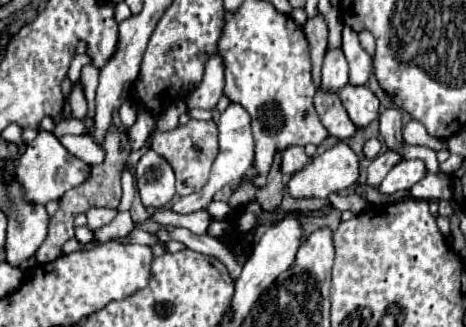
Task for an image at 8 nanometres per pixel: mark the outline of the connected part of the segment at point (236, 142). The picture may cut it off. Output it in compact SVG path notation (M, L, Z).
M232 102L220 116L218 120L218 142L220 142L220 154L212 166L212 178L210 182L202 188L202 192L194 192L190 196L184 196L180 200L176 200L172 204L170 210L174 210L176 214L192 214L198 212L202 208L206 208L212 200L212 196L226 184L234 184L238 180L242 180L254 166L254 136L252 136L252 126L250 126L250 114L246 114L244 106L238 106L238 102Z

